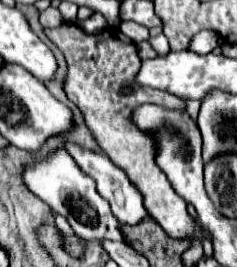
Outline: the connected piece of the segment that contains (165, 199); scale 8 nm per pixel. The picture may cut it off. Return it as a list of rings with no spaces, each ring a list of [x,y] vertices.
[[[65,22],[59,28],[45,28],[47,36],[55,42],[55,46],[65,54],[69,72],[65,82],[67,98],[83,112],[83,118],[97,138],[103,152],[117,164],[129,180],[139,188],[145,200],[145,208],[149,216],[171,236],[177,240],[195,240],[209,238],[209,232],[201,228],[201,224],[189,216],[187,202],[173,190],[169,178],[157,168],[157,140],[149,132],[141,132],[133,124],[133,112],[141,104],[163,104],[169,110],[185,110],[185,102],[169,92],[153,90],[153,88],[135,88],[129,96],[119,94],[119,86],[131,82],[139,68],[141,60],[137,54],[137,46],[133,42],[125,42],[125,36],[119,28],[105,28],[99,34],[85,34],[77,24]]]

